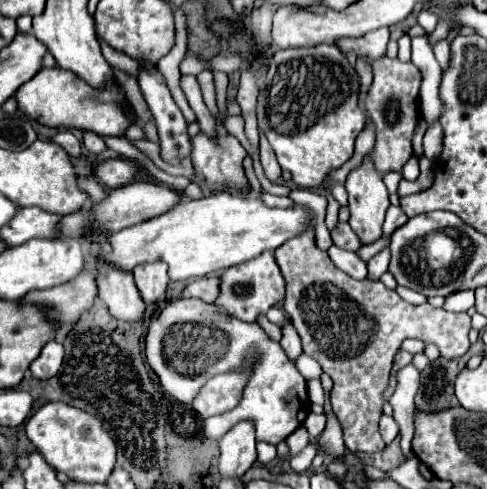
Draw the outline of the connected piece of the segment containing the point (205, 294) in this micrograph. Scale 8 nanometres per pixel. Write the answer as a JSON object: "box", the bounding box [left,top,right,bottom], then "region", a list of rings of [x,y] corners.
{"box":[183,277,219,303],"region":[[[203,277],[203,279],[191,281],[183,289],[183,295],[185,297],[197,297],[205,303],[213,303],[217,299],[217,289],[219,289],[219,279],[217,277]]]}

